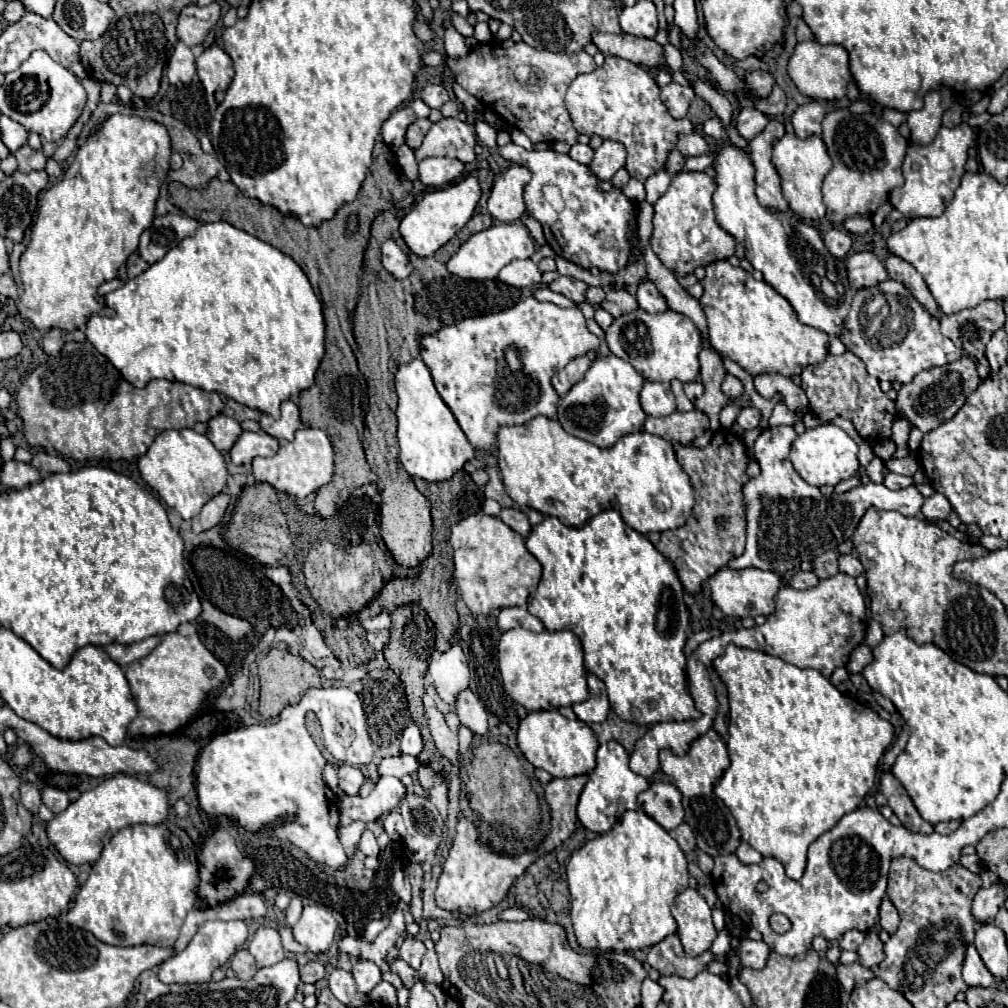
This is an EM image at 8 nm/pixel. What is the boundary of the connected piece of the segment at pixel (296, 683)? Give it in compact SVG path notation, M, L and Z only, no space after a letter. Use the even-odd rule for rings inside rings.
M272 648L258 662L258 676L260 676L260 708L258 708L258 712L264 718L276 718L282 708L296 704L308 688L322 686L320 674L310 662L306 662L304 658L294 656L286 650L278 650L278 648Z

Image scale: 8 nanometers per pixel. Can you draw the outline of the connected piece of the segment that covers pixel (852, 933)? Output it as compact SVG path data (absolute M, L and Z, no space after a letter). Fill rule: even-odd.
M848 930L842 940L840 940L840 948L842 950L856 950L864 940L864 934L860 930Z

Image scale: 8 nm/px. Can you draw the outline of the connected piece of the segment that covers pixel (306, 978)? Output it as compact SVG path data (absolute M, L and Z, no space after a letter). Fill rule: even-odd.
M310 960L300 968L300 976L302 976L302 982L316 984L326 976L326 968L320 960Z

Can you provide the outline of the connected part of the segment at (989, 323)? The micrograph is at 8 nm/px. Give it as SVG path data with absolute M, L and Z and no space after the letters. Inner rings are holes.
M984 300L974 308L960 310L940 318L942 334L974 360L984 358L984 350L992 334L1004 328L1004 310L998 300Z

